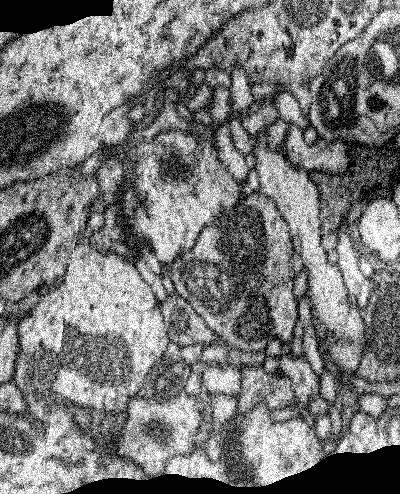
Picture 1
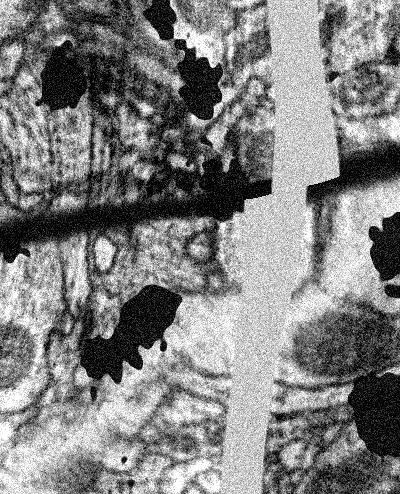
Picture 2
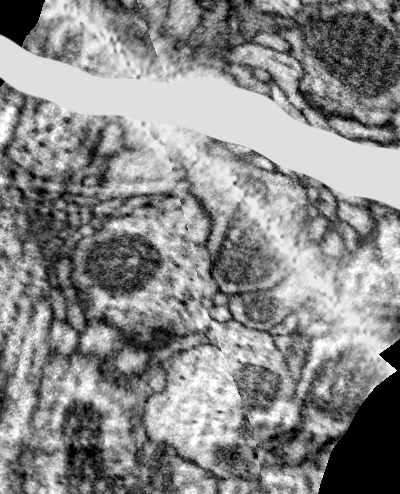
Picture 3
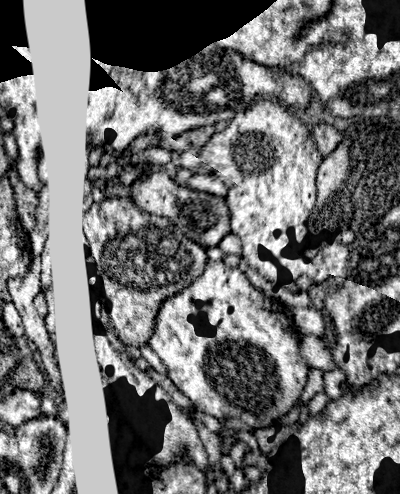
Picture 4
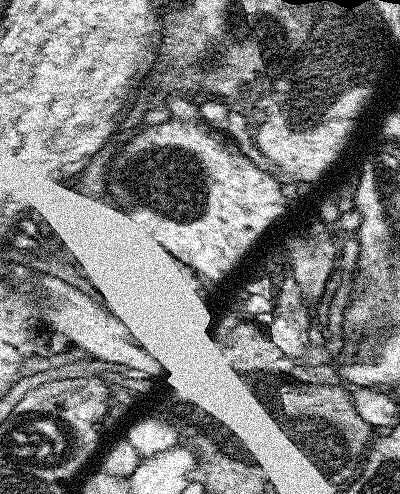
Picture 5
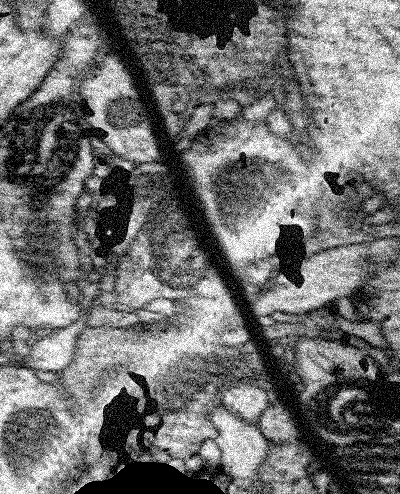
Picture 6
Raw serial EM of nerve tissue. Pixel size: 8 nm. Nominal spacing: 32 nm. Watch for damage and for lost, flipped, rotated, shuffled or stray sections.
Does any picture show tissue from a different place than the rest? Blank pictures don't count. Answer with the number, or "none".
2

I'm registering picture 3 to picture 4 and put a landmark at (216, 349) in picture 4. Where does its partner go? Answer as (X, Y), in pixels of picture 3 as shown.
(155, 260)

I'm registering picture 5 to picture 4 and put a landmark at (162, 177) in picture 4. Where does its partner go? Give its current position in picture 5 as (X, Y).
(330, 254)

